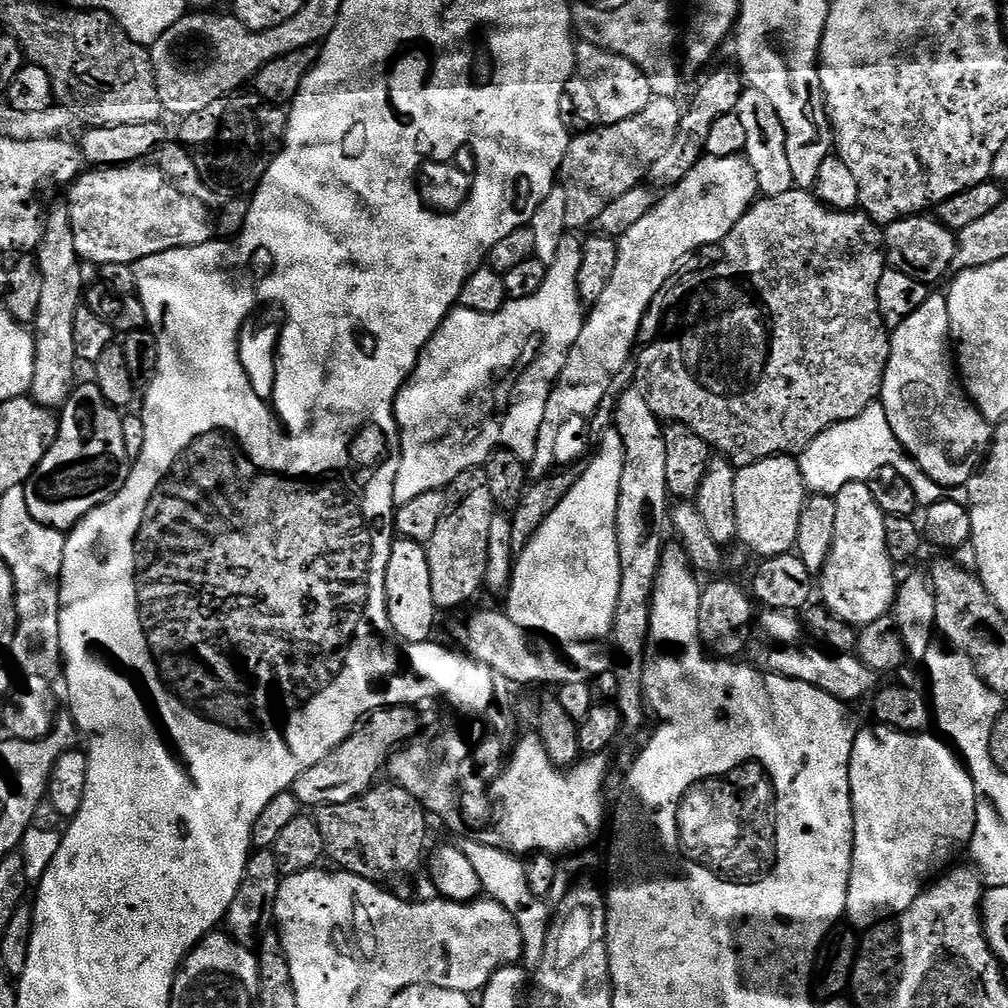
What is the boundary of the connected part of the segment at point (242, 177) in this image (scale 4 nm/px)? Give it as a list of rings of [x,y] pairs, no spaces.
[[[241,90],[210,102],[198,114],[183,117],[179,124],[179,143],[190,149],[194,166],[207,184],[216,190],[229,188],[232,194],[252,194],[280,153],[288,114],[281,105],[263,100],[255,91]]]

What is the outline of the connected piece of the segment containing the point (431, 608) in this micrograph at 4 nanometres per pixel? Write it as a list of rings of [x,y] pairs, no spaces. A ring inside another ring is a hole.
[[[397,539],[386,566],[386,610],[393,633],[405,644],[423,644],[433,639],[438,609],[430,594],[430,566],[425,545]]]

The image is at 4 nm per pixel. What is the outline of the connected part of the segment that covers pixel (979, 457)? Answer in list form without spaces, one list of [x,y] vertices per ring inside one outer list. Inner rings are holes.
[[[930,294],[906,322],[891,329],[890,339],[892,353],[878,397],[890,418],[890,430],[913,462],[945,490],[967,485],[989,451],[994,428],[969,400],[958,379],[950,351],[947,295]]]

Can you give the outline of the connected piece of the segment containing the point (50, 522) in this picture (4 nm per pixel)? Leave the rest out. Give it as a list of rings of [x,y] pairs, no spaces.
[[[96,383],[82,384],[73,387],[72,396],[58,416],[56,441],[23,487],[32,517],[63,533],[75,528],[90,510],[114,498],[133,466],[122,439],[121,413],[102,398]]]

